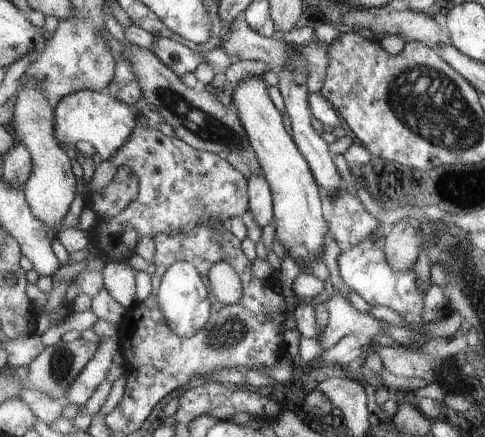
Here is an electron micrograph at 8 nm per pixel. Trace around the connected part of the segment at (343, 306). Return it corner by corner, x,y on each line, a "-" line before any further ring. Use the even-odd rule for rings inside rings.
333,291
332,296
326,300
330,322
323,332
320,342
324,346
324,352
336,346
344,336
354,334
363,339
378,338
384,341
386,334
380,329
381,325
389,324
383,320
374,318
370,313
360,312
354,308
348,296
344,292

